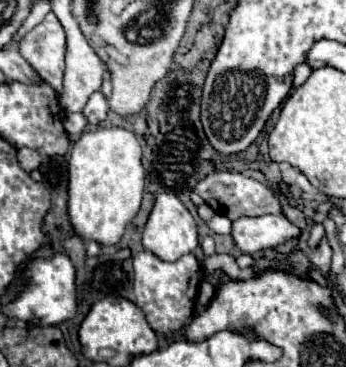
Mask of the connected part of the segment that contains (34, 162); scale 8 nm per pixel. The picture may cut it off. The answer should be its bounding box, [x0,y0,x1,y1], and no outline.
[17,147,41,173]

